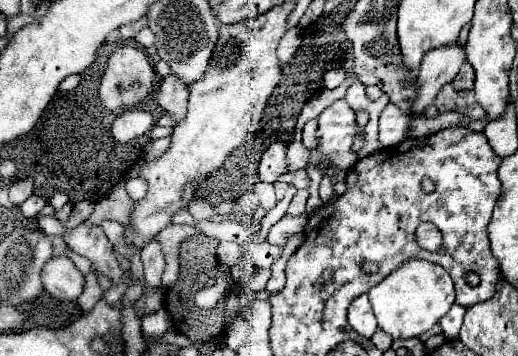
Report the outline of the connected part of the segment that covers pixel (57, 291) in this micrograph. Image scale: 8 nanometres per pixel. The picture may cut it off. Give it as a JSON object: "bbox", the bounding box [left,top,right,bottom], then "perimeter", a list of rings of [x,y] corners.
{"bbox":[41,256,85,302],"perimeter":[[[67,256],[51,258],[45,264],[41,278],[43,278],[45,290],[61,302],[75,302],[81,296],[85,286],[85,278]]]}

